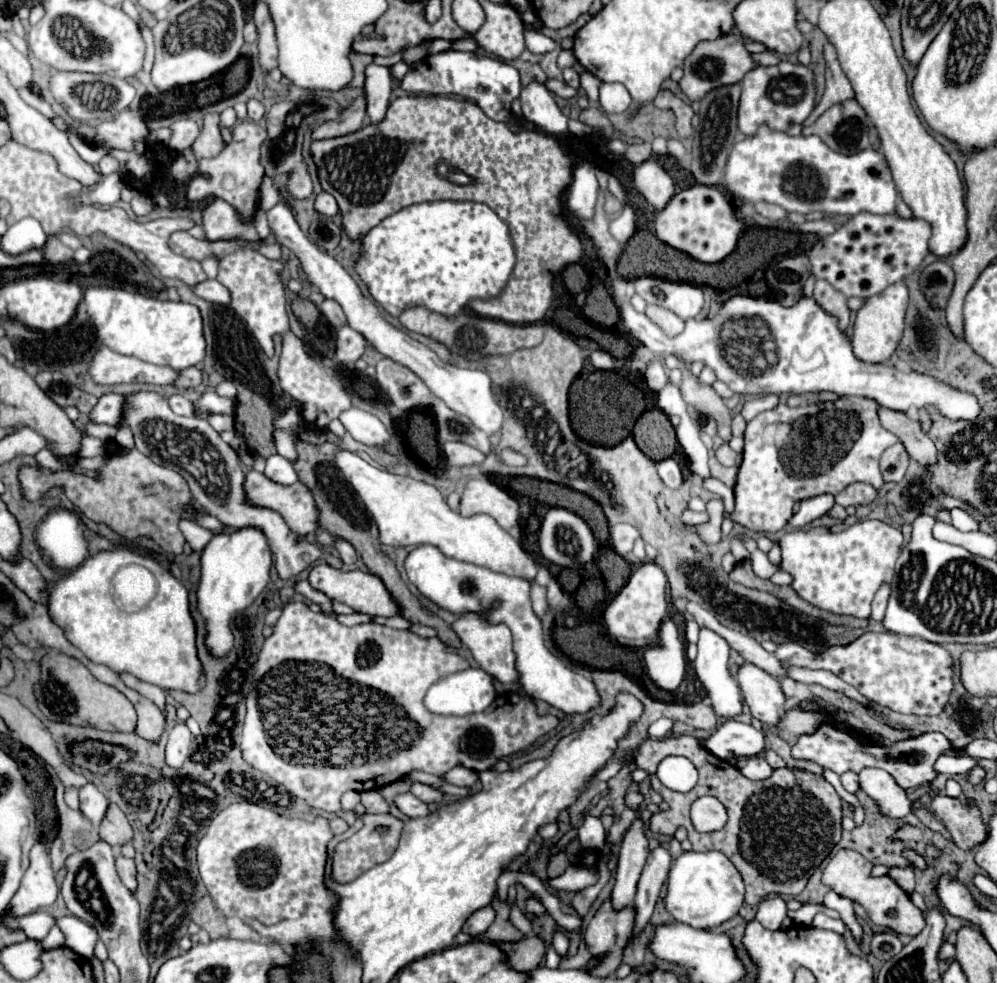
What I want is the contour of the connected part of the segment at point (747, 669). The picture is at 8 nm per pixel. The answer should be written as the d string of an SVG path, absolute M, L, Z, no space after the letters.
M744 662L738 670L738 684L752 716L768 726L776 726L784 712L784 692L780 682L754 664Z

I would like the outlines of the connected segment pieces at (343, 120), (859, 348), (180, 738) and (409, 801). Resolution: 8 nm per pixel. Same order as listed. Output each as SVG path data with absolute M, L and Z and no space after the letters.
M360 96L354 100L352 106L344 108L336 120L324 122L318 128L314 128L312 138L322 140L322 138L336 138L336 136L352 134L364 126L364 116L366 116L366 98Z
M896 282L888 286L882 294L866 298L860 310L856 312L856 320L854 320L854 334L852 334L854 356L872 364L888 360L900 342L904 330L906 306L908 306L908 288L904 282Z
M184 722L176 724L170 730L170 738L166 744L166 762L174 768L180 768L188 756L188 746L192 742L192 734Z
M404 792L404 794L394 796L394 804L396 804L396 808L398 808L402 814L406 814L406 816L410 816L410 818L424 816L424 812L430 812L428 806L426 806L422 800L418 800L414 794L410 794L410 792Z

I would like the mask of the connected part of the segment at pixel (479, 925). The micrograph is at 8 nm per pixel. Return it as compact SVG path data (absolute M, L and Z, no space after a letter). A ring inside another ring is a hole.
M492 906L480 908L466 920L462 932L468 936L482 936L488 930L488 926L494 922L494 916L496 916L496 912Z

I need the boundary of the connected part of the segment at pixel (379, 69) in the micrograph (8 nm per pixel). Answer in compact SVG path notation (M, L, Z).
M370 64L366 68L366 98L368 98L368 122L378 124L384 120L390 94L392 94L392 78L390 70L378 64Z

